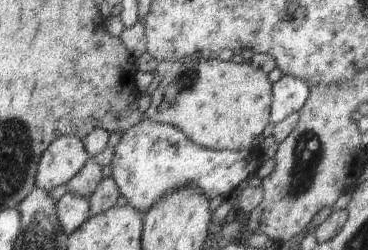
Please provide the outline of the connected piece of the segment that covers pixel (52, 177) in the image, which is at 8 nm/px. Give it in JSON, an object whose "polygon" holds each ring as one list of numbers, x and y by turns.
{"polygon":[[72,135,56,138,41,154,35,186,46,191,68,184,90,157,83,140]]}

